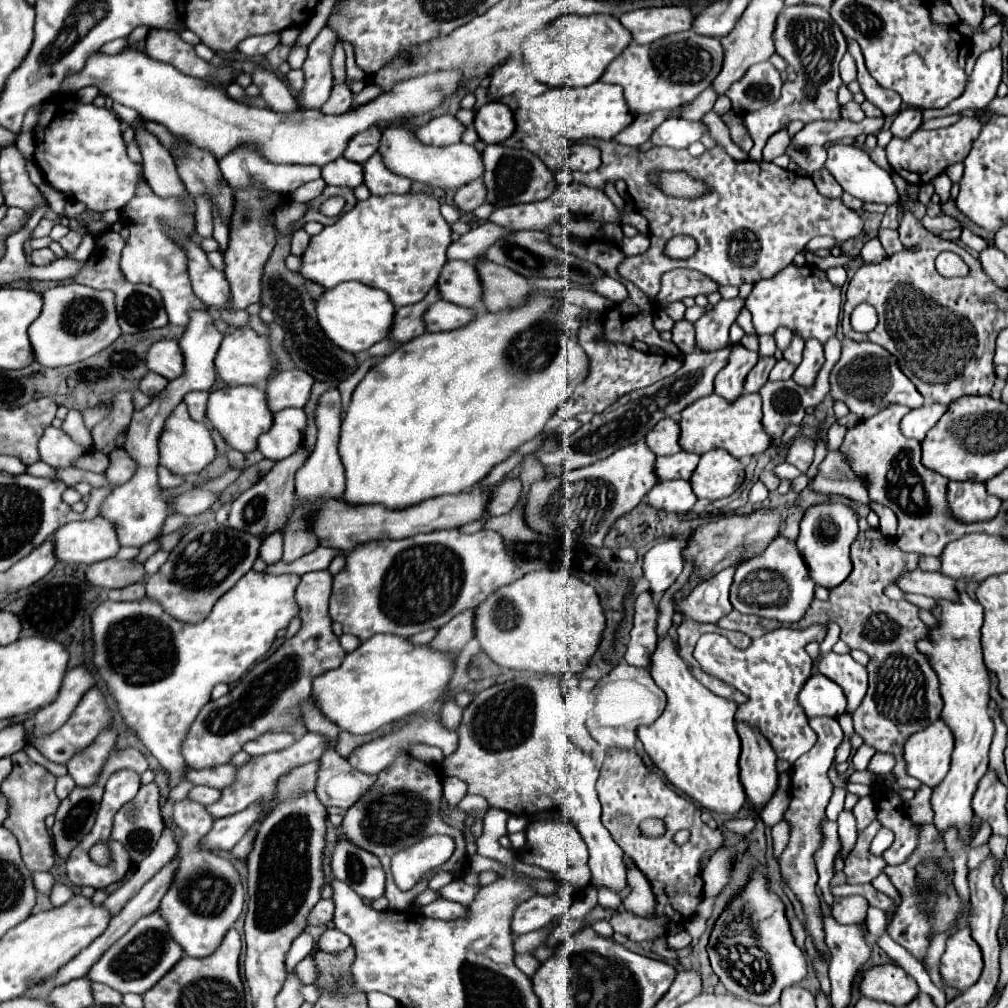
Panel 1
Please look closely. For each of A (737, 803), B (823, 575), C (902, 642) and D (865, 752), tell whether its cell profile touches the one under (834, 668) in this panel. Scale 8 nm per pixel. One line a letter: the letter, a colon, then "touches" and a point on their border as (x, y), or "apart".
A: apart
B: apart
C: touches (866, 691)
D: apart

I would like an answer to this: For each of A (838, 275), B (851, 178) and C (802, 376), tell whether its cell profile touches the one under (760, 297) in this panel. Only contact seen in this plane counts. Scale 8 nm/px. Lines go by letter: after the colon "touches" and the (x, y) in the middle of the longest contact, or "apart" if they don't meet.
A: touches (830, 280)
B: apart
C: touches (815, 339)

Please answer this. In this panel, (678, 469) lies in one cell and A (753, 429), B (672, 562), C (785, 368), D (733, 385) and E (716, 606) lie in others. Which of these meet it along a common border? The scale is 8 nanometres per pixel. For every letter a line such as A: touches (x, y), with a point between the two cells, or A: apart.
A: touches (690, 452)
B: apart
C: apart
D: apart
E: apart

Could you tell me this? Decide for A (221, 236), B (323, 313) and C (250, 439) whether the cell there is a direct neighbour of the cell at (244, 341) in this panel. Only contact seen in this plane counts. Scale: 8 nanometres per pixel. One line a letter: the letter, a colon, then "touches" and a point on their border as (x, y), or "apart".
A: apart
B: apart
C: touches (243, 384)

